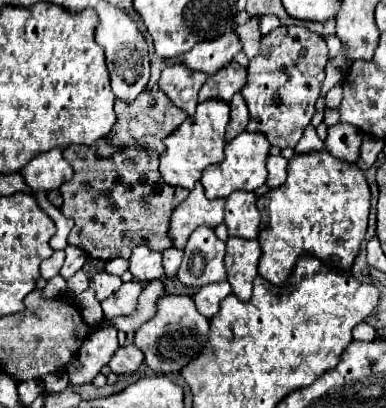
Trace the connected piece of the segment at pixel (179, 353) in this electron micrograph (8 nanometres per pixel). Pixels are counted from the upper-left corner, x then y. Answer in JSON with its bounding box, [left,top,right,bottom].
[134,296,210,372]

